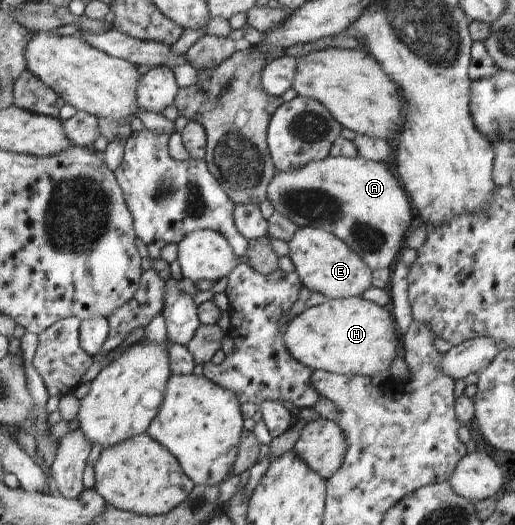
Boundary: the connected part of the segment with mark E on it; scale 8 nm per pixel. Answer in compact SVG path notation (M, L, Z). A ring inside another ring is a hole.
M311 226L299 227L298 233L288 242L288 258L293 262L296 274L303 286L323 294L327 299L361 297L372 287L372 270L366 266L359 255L351 251L345 242L333 234Z

